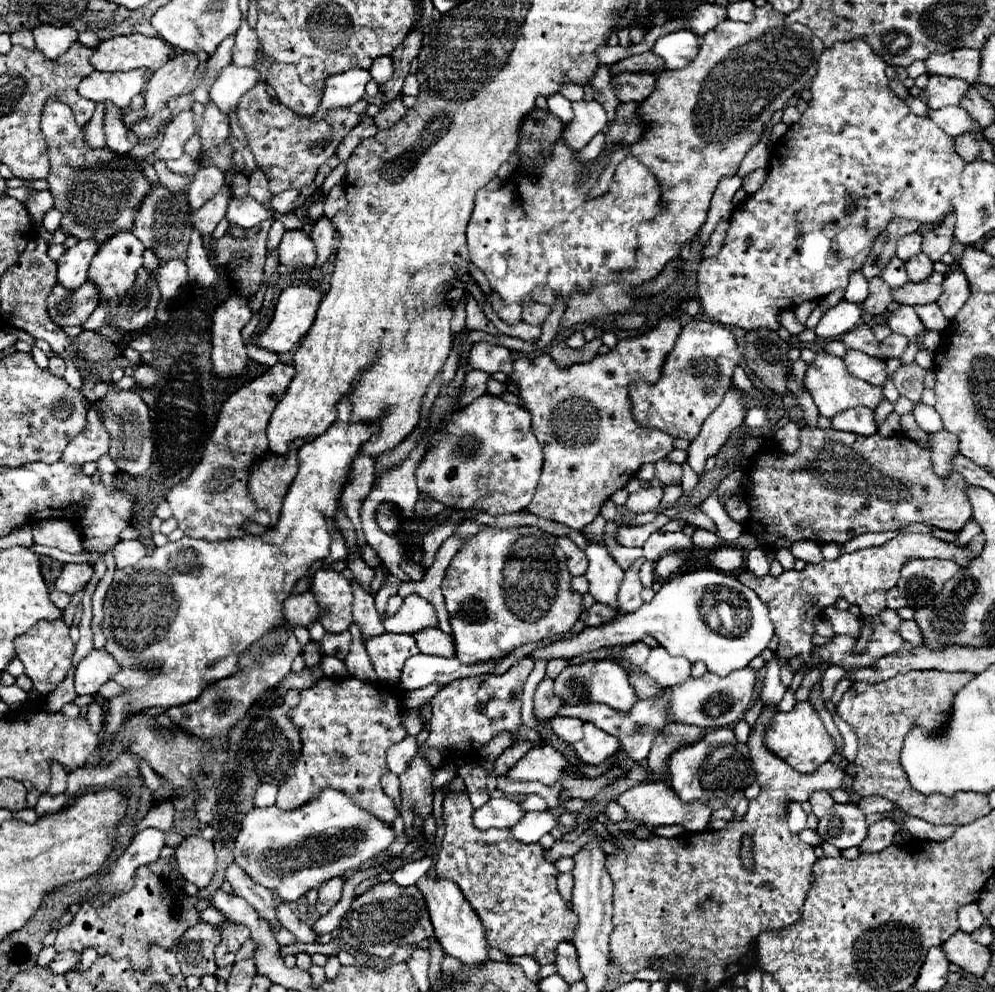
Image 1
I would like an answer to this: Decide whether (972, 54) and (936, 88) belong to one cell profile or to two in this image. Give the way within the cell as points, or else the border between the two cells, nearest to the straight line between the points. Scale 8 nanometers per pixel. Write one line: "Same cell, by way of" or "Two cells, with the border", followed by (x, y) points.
Two cells, with the border (930, 76), (945, 76), (964, 79), (964, 82), (973, 85)

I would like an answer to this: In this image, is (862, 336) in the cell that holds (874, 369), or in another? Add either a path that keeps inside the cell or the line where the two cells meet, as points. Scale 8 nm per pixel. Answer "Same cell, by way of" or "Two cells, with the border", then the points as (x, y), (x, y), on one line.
Two cells, with the border (847, 349), (854, 349), (863, 352), (864, 354), (872, 355), (873, 357), (884, 360)

